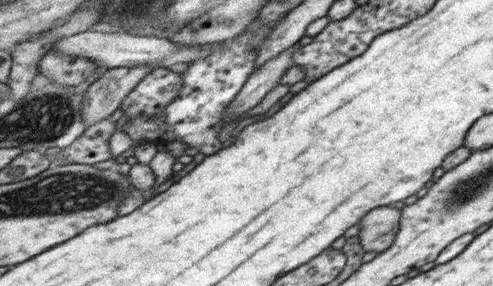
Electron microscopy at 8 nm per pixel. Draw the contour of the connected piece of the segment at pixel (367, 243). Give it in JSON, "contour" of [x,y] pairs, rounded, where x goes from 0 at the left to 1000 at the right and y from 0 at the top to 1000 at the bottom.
{"contour":[[[773,720],[757,727],[726,780],[722,822],[736,881],[769,888],[797,853],[811,780],[811,734]]]}

